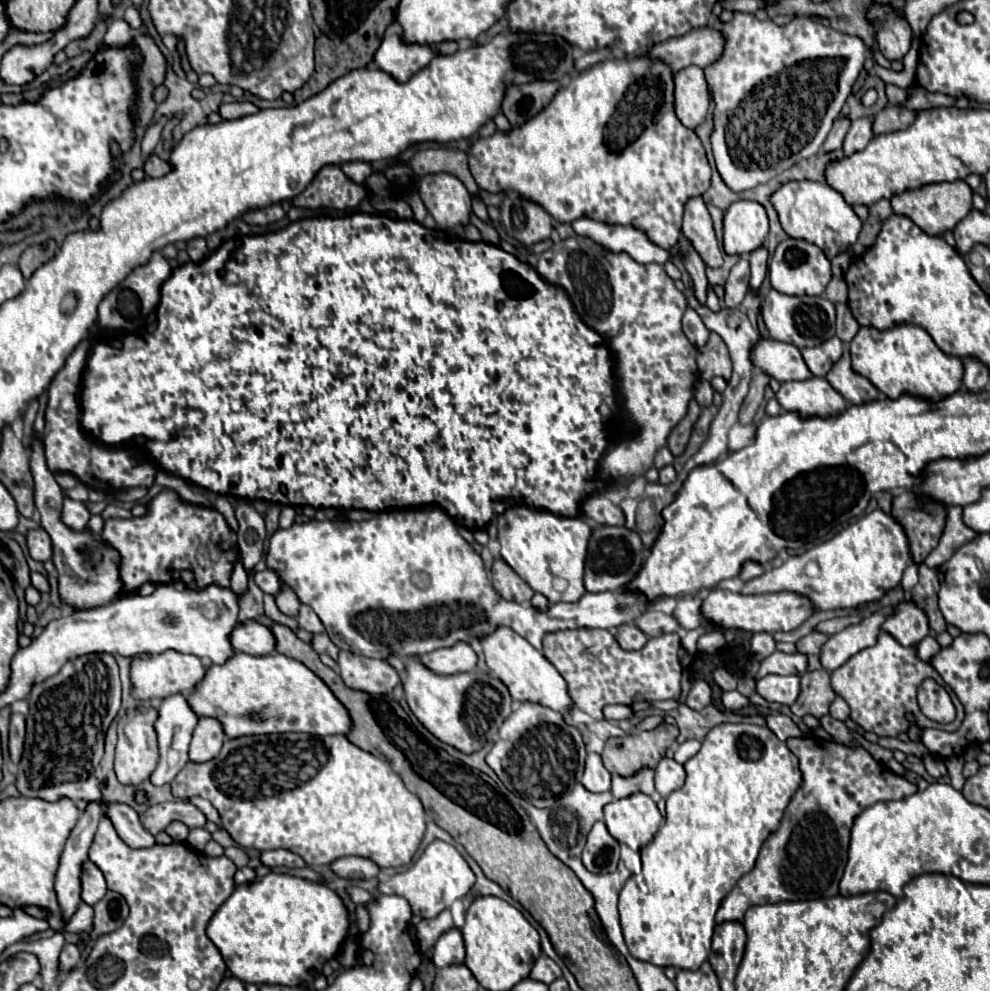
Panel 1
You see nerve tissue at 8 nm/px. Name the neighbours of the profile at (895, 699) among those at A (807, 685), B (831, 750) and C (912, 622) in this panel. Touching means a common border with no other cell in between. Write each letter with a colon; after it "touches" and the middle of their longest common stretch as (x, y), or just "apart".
A: touches (830, 683)
B: apart
C: touches (898, 641)

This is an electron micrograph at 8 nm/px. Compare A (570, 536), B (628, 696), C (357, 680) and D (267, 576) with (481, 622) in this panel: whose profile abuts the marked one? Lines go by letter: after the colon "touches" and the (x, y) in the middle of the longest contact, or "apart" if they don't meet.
A: touches (568, 601)
B: touches (574, 629)
C: touches (363, 655)
D: touches (277, 572)

